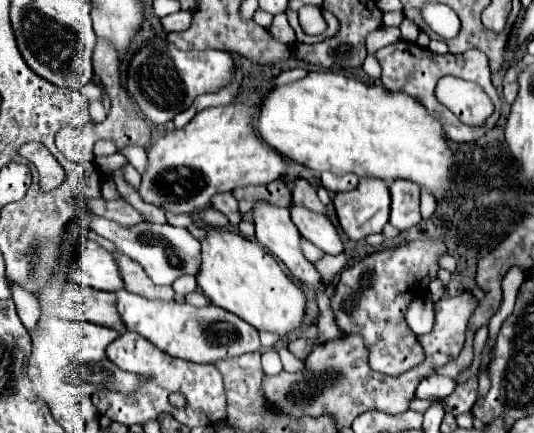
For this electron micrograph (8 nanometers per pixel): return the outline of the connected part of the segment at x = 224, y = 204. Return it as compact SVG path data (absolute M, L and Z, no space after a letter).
M232 192L216 194L216 196L214 196L214 202L212 202L212 208L220 210L222 214L226 214L232 226L238 226L238 222L242 220L242 214L240 214L240 210L238 210L238 202L236 202L236 198L234 198Z

